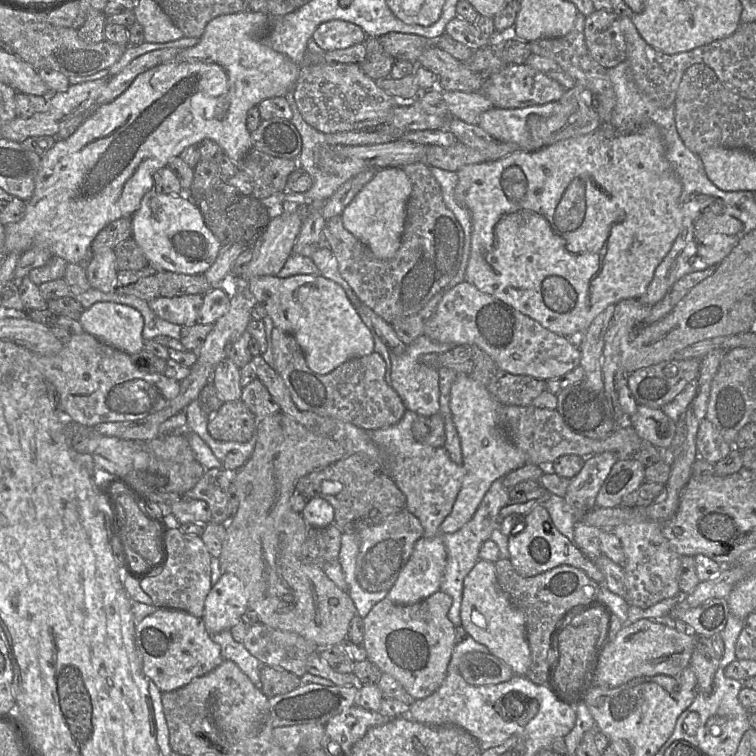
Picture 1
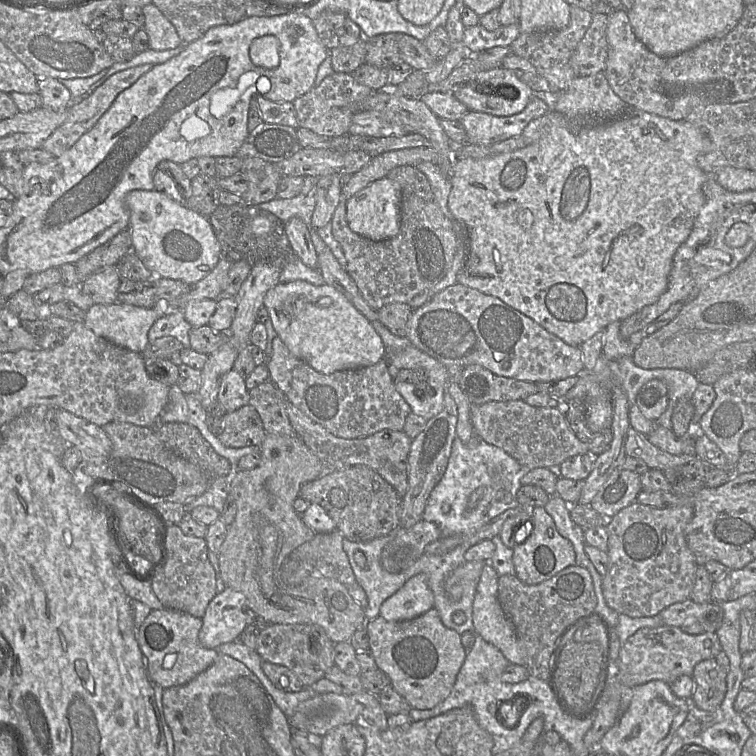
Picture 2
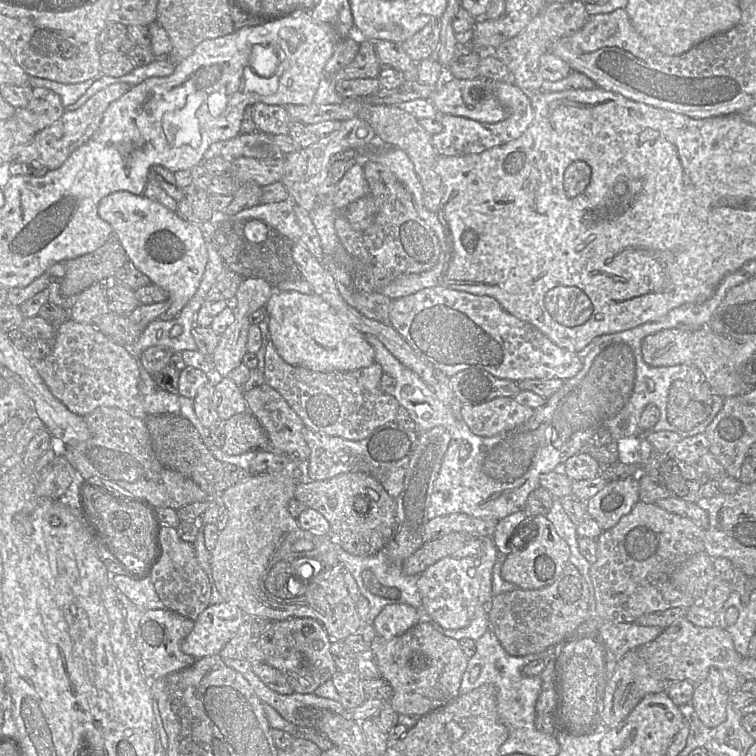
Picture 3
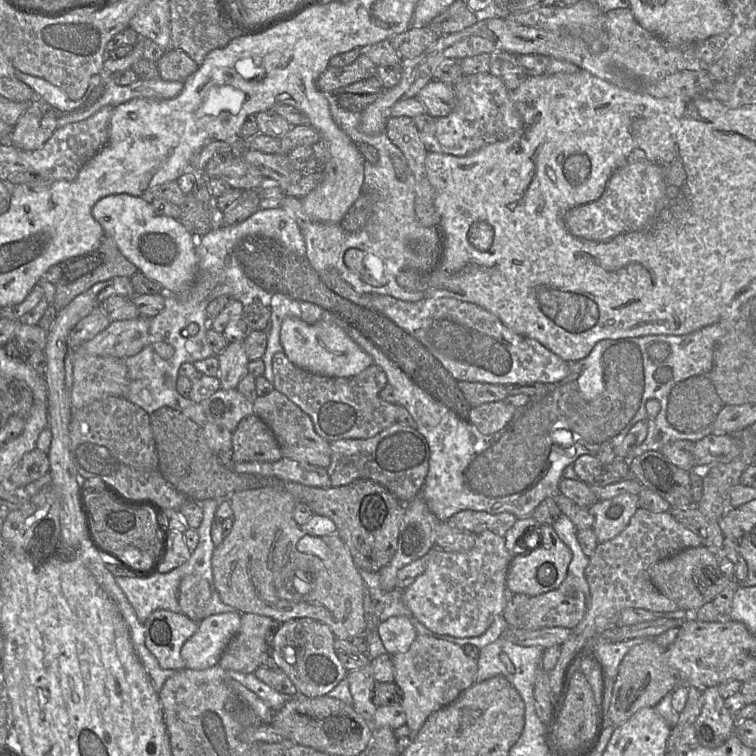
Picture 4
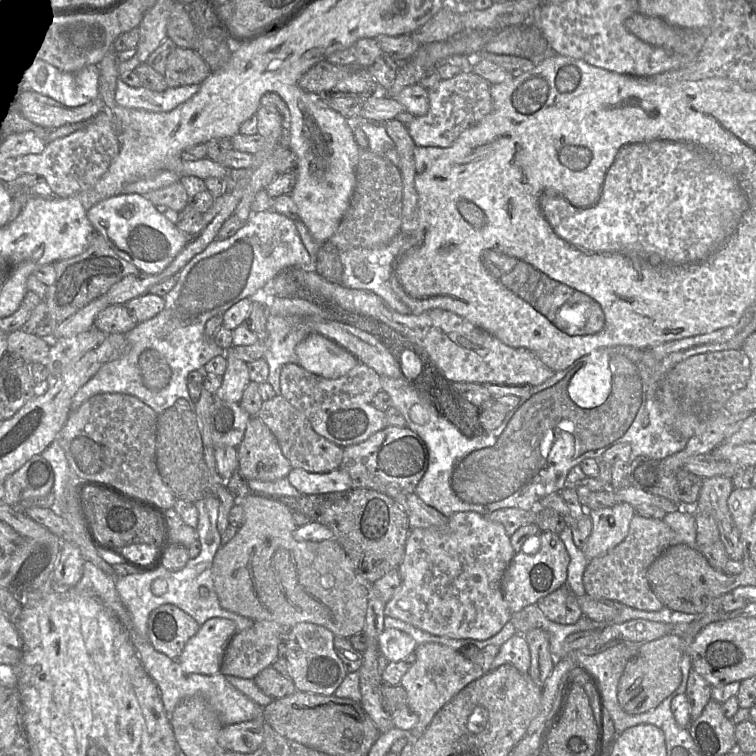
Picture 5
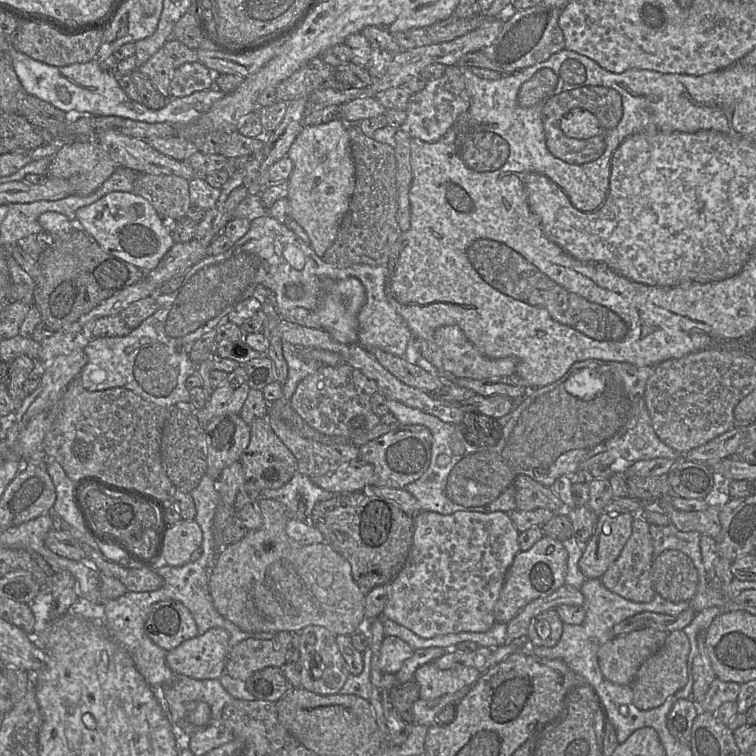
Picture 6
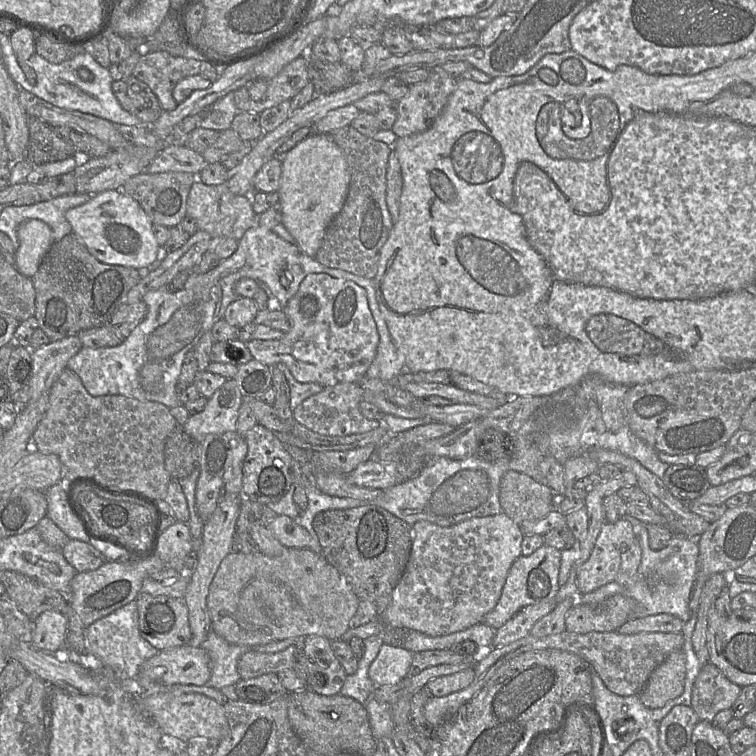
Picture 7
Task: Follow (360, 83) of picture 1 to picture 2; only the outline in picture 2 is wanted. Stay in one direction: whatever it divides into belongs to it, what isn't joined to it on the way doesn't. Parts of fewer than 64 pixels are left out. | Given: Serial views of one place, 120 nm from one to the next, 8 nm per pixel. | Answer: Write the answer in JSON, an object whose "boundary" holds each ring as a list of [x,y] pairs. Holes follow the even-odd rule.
{"boundary":[[[333,73],[319,86],[293,101],[298,127],[328,137],[347,135],[354,115],[348,106],[369,96],[373,91],[375,90],[357,83],[349,73]]]}

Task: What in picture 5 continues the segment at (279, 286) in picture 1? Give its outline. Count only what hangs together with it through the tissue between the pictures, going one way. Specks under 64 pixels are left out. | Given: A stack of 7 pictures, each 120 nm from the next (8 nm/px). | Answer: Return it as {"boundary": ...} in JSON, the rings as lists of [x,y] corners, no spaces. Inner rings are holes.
{"boundary":[[[315,332],[301,341],[295,352],[302,368],[329,379],[346,375],[359,363],[349,351]]]}

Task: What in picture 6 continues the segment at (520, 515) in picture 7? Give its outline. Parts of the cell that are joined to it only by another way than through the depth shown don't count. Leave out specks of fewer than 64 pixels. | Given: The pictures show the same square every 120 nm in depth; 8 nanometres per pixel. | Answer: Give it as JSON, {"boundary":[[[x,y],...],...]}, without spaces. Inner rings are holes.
{"boundary":[[[518,475],[514,483],[516,510],[547,509],[554,513],[566,510],[561,499],[550,487],[540,484],[526,475]]]}

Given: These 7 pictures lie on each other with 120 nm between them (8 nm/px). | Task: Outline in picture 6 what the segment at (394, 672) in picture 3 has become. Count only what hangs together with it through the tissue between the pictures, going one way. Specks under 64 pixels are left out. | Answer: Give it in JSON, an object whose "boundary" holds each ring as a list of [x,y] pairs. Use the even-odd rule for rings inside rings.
{"boundary":[[[433,662],[420,666],[412,681],[419,685],[419,698],[433,700],[452,694],[466,686],[472,686],[481,673],[473,667],[439,669]]]}

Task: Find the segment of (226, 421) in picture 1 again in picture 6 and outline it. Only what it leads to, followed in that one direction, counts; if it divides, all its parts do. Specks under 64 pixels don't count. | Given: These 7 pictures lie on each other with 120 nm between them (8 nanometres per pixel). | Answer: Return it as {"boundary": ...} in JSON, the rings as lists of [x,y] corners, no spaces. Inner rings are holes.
{"boundary":[[[258,419],[251,423],[249,445],[243,452],[240,462],[245,484],[254,485],[259,492],[279,489],[297,473],[295,457],[274,434],[266,419]]]}

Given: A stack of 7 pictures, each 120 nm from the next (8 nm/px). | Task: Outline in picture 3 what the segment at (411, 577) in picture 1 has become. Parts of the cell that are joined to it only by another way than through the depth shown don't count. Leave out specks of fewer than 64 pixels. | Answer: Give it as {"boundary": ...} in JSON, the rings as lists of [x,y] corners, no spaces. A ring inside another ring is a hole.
{"boundary":[[[404,604],[386,605],[373,621],[377,635],[392,639],[402,635],[415,624],[425,618],[422,611]]]}

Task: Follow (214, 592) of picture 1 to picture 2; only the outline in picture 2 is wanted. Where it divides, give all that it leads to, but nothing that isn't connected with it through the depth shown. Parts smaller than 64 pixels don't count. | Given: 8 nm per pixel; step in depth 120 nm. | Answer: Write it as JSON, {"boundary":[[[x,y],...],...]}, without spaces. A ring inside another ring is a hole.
{"boundary":[[[225,587],[210,601],[202,617],[198,634],[200,644],[216,649],[222,644],[238,640],[251,616],[243,595]]]}

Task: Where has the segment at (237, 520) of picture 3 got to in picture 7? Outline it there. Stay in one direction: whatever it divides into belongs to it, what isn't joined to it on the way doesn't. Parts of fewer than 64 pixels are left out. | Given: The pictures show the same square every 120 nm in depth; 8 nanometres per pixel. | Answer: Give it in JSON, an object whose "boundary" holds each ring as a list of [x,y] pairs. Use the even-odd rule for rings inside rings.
{"boundary":[[[289,548],[284,549],[281,556],[268,557],[257,551],[252,554],[243,554],[239,552],[230,552],[221,562],[209,588],[207,597],[207,608],[211,620],[211,630],[224,638],[231,644],[246,646],[253,649],[256,646],[268,644],[273,641],[284,640],[288,638],[305,638],[307,636],[316,635],[322,636],[330,641],[340,639],[342,635],[350,628],[349,623],[355,615],[360,600],[352,591],[350,585],[347,583],[345,577],[341,575],[338,570],[327,562],[322,553],[315,553],[308,548],[298,549]]]}

